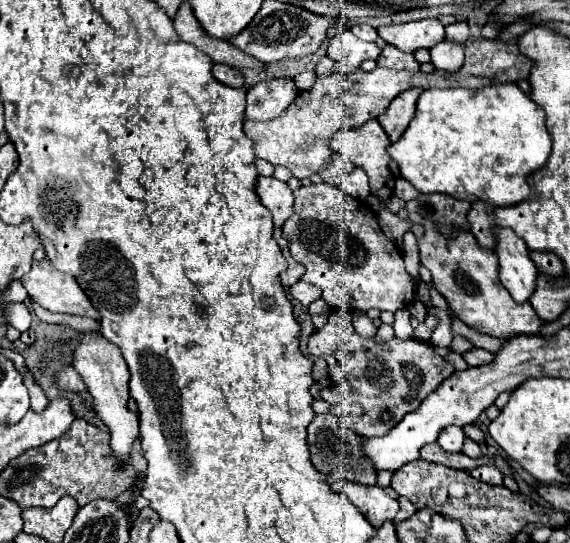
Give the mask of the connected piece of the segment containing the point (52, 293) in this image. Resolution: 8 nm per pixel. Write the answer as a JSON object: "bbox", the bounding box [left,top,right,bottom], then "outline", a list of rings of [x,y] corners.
{"bbox":[20,258,100,320],"outline":[[[48,258],[34,260],[30,272],[24,274],[20,282],[28,296],[50,312],[68,312],[100,320],[98,310],[92,306],[78,282],[68,274],[60,274]]]}

